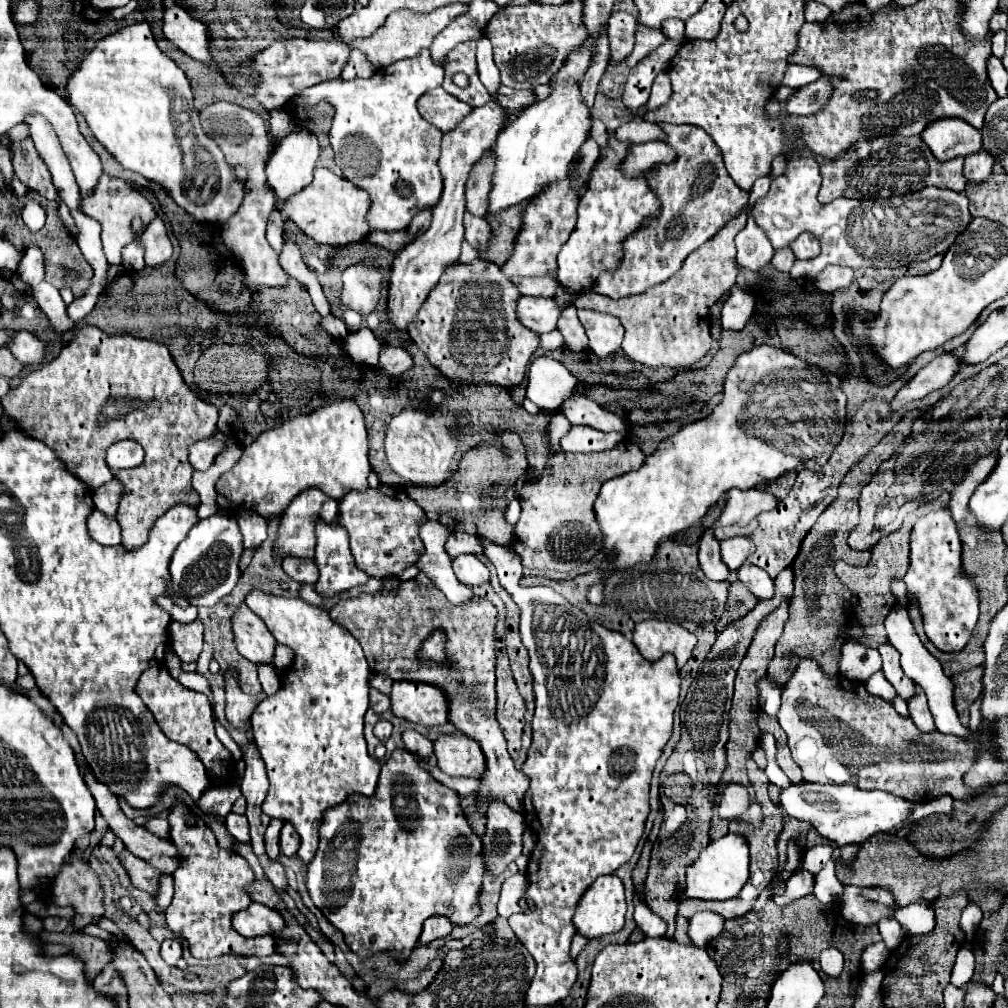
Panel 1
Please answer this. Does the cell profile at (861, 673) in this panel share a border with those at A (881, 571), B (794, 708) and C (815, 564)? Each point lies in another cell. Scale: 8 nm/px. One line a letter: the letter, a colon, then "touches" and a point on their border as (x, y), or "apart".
A: touches (867, 645)
B: touches (849, 679)
C: touches (839, 656)

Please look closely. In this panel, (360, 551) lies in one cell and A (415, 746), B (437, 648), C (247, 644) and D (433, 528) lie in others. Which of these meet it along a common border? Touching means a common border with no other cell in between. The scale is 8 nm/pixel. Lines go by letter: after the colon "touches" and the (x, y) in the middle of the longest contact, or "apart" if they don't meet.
A: apart
B: apart
C: apart
D: touches (420, 539)

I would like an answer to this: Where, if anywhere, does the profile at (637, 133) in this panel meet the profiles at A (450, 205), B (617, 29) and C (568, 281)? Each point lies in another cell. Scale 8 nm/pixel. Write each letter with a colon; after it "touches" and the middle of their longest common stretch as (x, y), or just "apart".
A: apart
B: apart
C: touches (625, 140)

